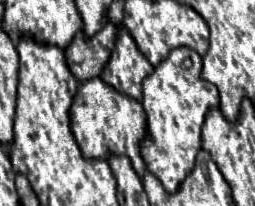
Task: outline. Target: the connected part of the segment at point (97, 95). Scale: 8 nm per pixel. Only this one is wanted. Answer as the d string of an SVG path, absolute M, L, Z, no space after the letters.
M91 78L79 84L79 90L71 104L71 130L85 158L107 158L107 154L125 154L131 158L133 168L141 176L145 164L137 152L137 140L145 132L145 116L141 116L141 102L131 96L119 94L113 86L101 78Z

